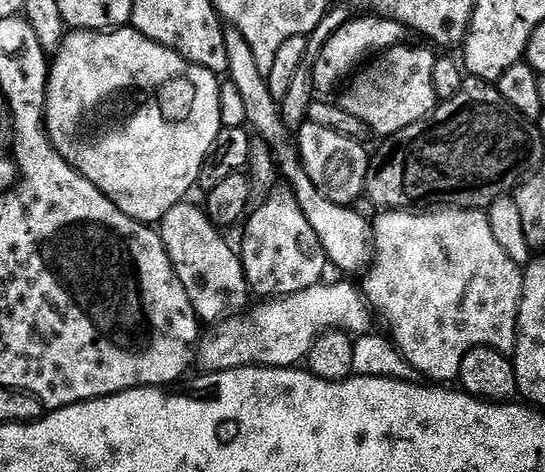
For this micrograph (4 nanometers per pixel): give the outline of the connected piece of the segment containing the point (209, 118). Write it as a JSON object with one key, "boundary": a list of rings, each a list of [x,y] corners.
{"boundary":[[[133,28],[108,31],[70,30],[67,35],[67,38],[62,42],[62,47],[58,50],[58,55],[53,55],[52,61],[49,63],[49,76],[58,76],[58,84],[60,84],[60,80],[62,80],[64,74],[68,76],[70,68],[76,68],[76,66],[78,66],[76,58],[82,58],[82,56],[76,56],[76,52],[84,52],[84,50],[86,50],[86,52],[92,52],[92,50],[96,50],[98,46],[100,46],[100,48],[116,46],[116,70],[122,72],[122,74],[116,74],[116,84],[126,84],[126,86],[120,86],[120,88],[112,90],[112,92],[106,94],[104,98],[100,98],[94,106],[84,108],[78,116],[68,116],[68,118],[72,118],[72,120],[64,120],[64,112],[60,112],[60,106],[58,106],[58,104],[62,104],[62,100],[54,100],[54,96],[52,96],[52,129],[48,131],[49,141],[55,150],[64,152],[65,157],[69,159],[79,174],[83,174],[92,184],[96,184],[96,188],[100,188],[105,194],[109,194],[110,199],[113,200],[128,217],[135,218],[138,222],[143,224],[158,224],[173,205],[183,201],[183,199],[189,195],[186,193],[188,193],[190,189],[195,189],[195,187],[198,186],[198,177],[204,168],[206,158],[210,155],[210,149],[216,144],[218,133],[220,133],[223,128],[221,122],[221,85],[219,75],[212,73],[210,70],[200,68],[199,66],[193,66],[191,62],[186,61],[186,59],[182,58],[176,52],[172,52],[152,40],[148,40],[141,32]]]}

